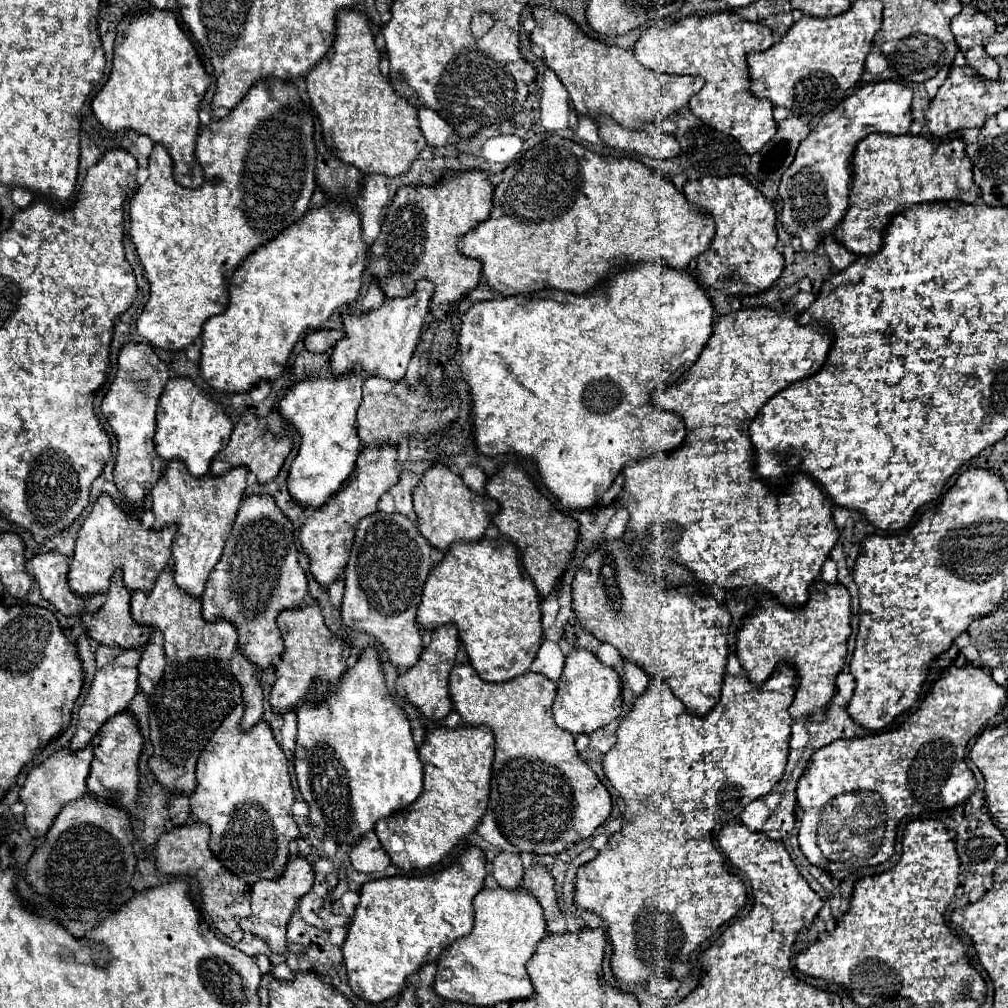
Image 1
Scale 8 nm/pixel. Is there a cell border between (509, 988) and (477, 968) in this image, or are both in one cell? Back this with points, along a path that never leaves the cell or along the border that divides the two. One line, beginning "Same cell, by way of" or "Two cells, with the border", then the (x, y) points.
Same cell, by way of (494, 978)

